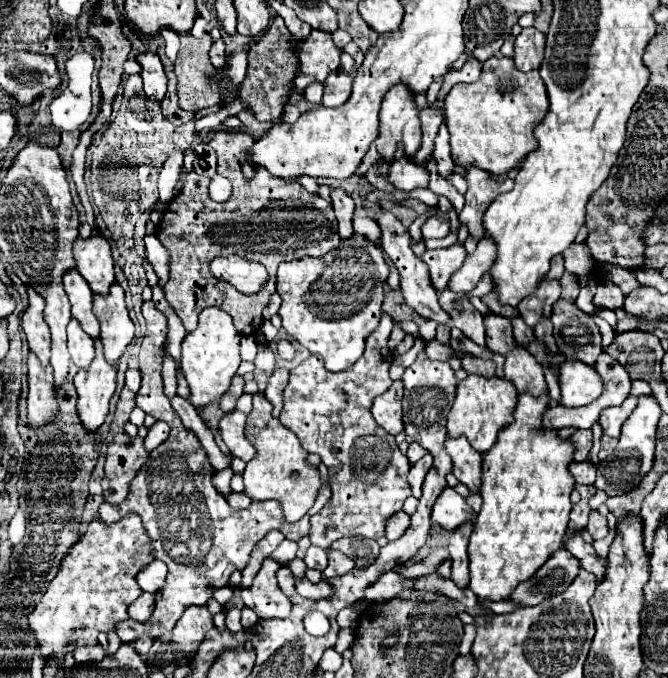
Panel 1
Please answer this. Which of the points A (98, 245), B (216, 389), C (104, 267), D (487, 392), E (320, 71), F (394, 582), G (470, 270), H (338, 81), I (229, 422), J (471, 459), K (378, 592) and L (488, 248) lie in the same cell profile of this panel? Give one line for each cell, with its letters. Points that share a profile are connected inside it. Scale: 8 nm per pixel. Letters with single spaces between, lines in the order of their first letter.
A C
B
D
E
F K
G L
H
I
J

